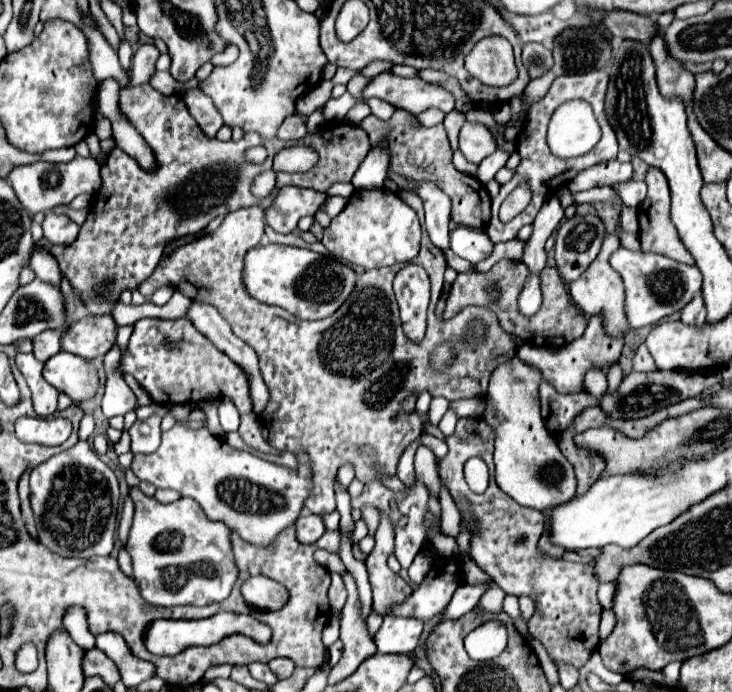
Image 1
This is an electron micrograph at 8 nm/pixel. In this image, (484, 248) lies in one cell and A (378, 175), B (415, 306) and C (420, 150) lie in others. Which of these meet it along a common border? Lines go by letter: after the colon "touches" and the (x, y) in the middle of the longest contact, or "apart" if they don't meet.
A: apart
B: apart
C: touches (471, 227)

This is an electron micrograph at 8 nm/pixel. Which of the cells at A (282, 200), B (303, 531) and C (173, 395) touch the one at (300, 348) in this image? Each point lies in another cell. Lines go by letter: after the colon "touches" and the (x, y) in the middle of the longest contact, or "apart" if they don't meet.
A: touches (264, 217)
B: touches (314, 513)
C: touches (265, 439)

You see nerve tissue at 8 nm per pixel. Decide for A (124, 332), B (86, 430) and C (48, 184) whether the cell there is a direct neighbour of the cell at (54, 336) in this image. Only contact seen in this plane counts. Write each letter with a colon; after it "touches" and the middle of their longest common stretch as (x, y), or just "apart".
A: apart
B: apart
C: apart

